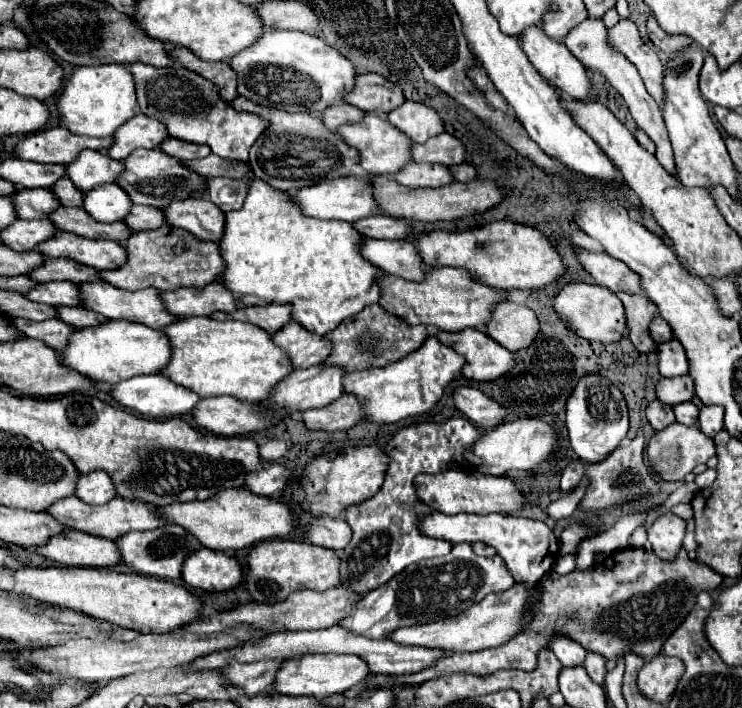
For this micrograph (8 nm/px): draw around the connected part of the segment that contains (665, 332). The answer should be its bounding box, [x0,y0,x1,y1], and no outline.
[649,316,673,344]

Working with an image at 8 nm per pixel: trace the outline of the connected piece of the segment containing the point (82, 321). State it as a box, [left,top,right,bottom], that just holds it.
[57,306,107,328]

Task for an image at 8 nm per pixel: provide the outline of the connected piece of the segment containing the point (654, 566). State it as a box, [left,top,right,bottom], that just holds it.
[395,548,721,686]

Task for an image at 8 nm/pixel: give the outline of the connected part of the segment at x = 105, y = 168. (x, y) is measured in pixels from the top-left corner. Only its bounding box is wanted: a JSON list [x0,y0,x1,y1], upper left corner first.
[65,150,123,192]

